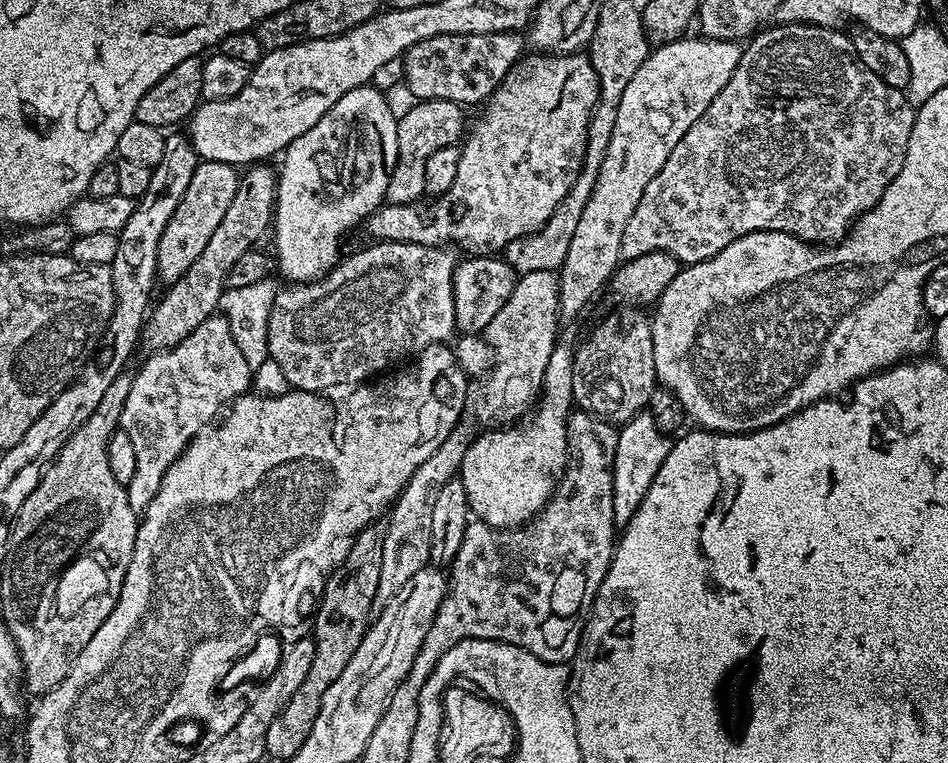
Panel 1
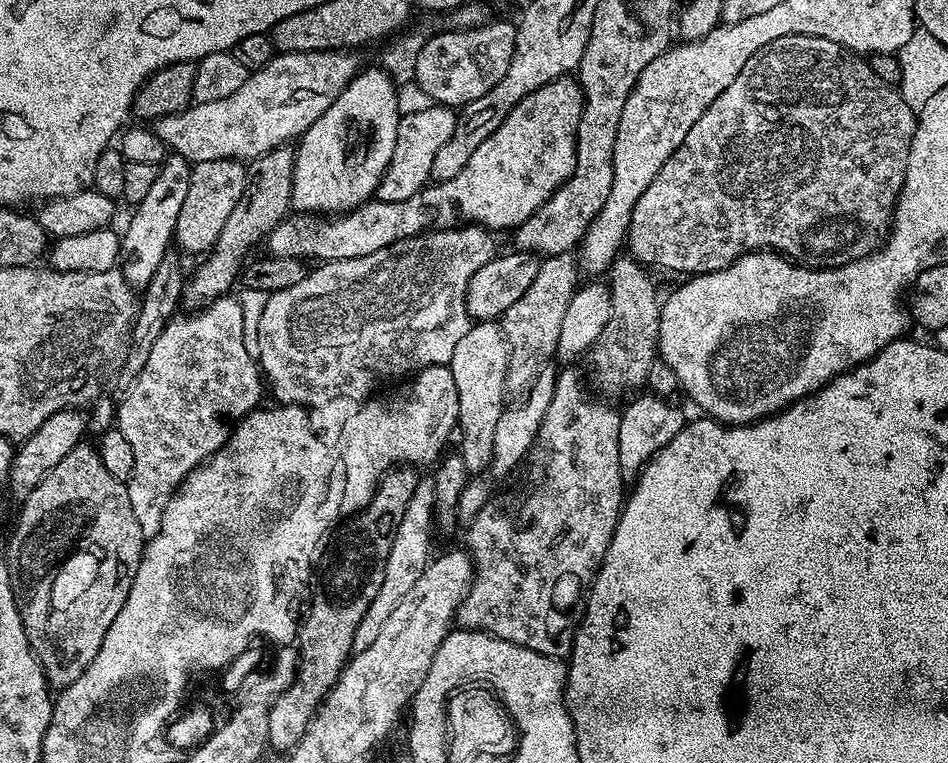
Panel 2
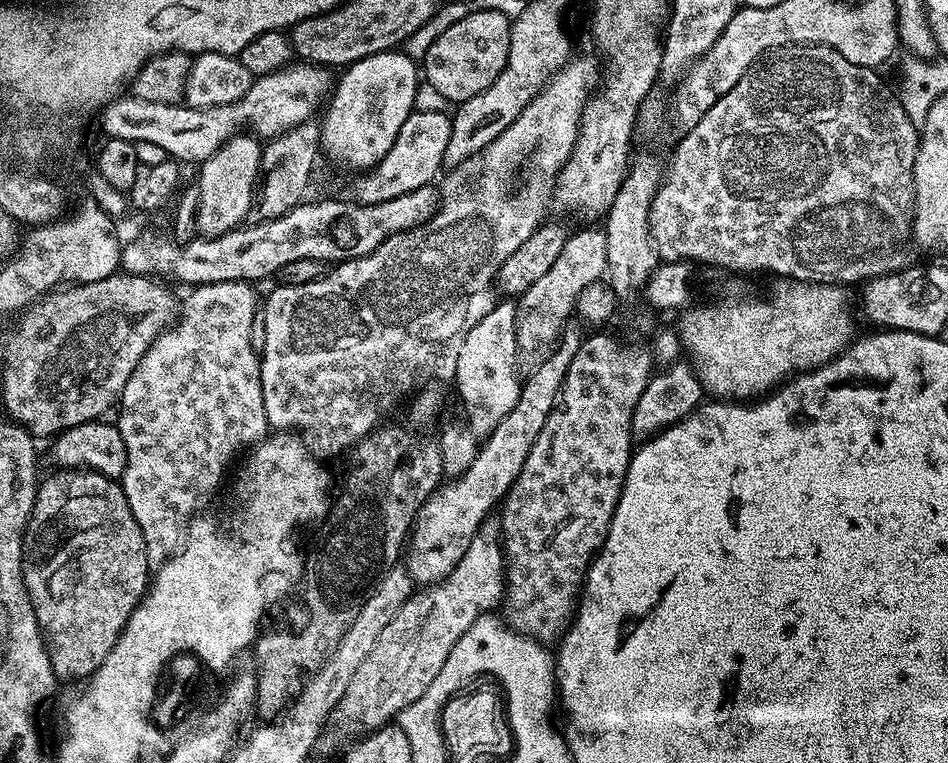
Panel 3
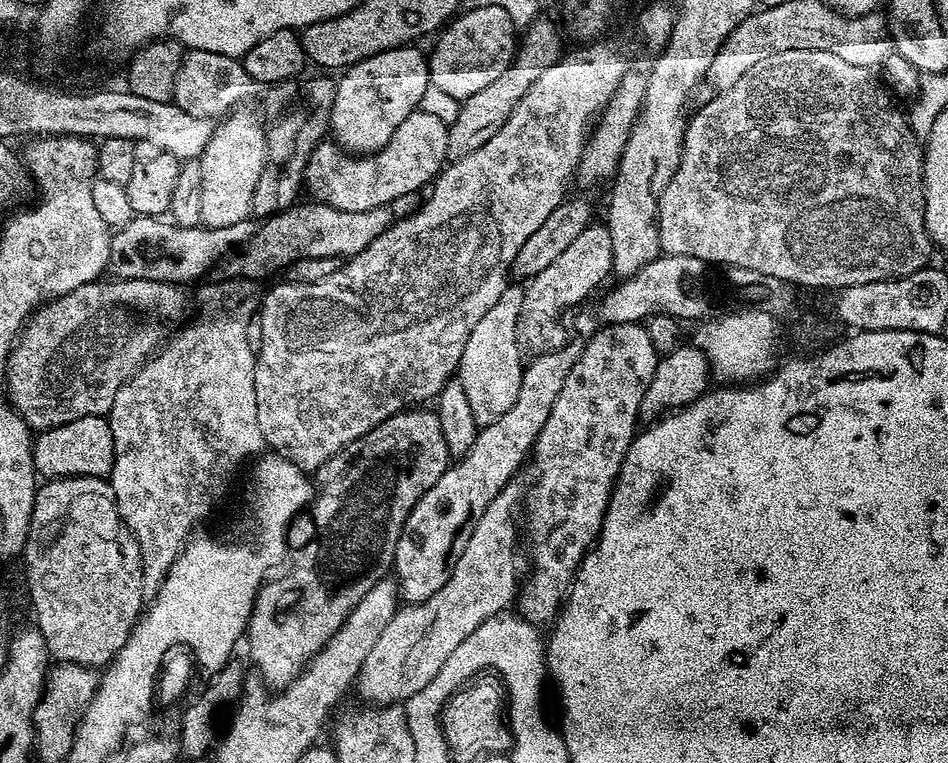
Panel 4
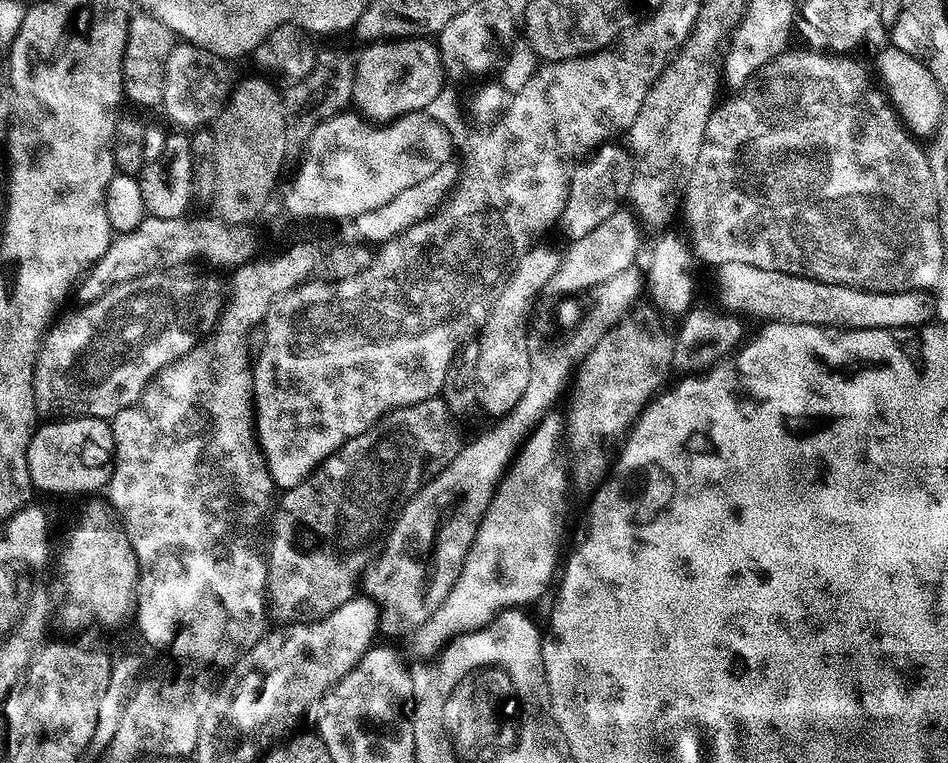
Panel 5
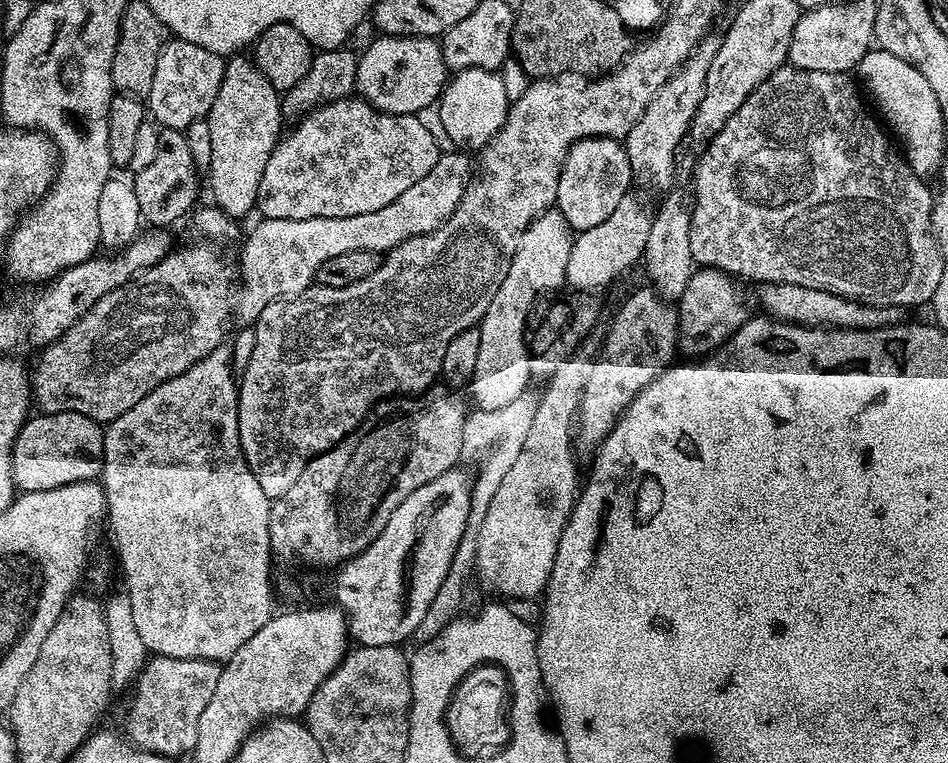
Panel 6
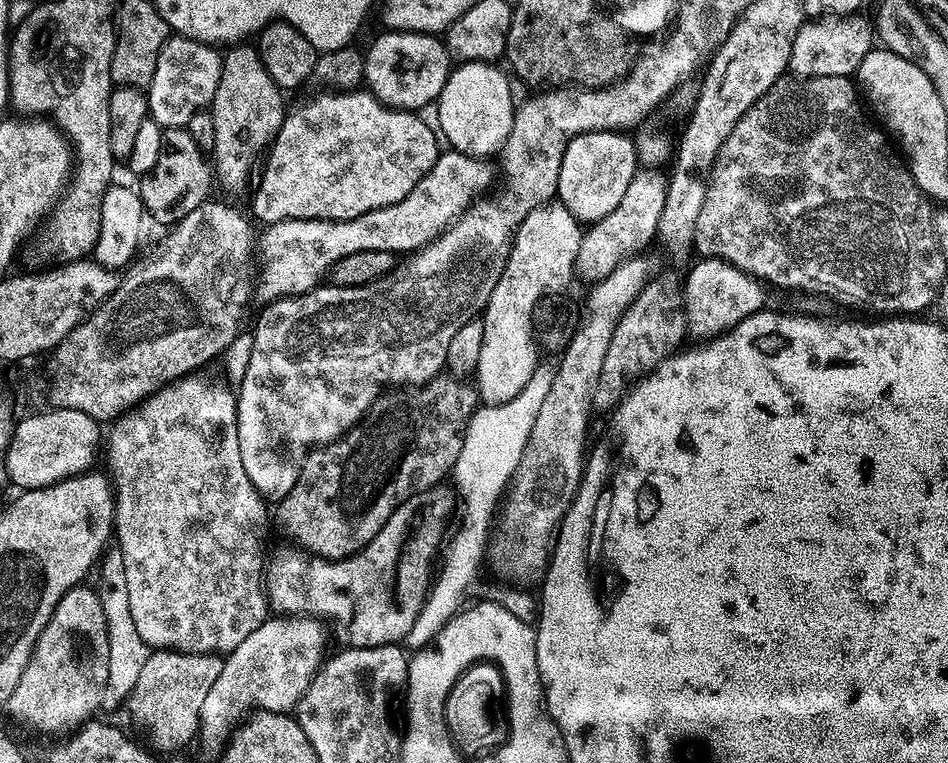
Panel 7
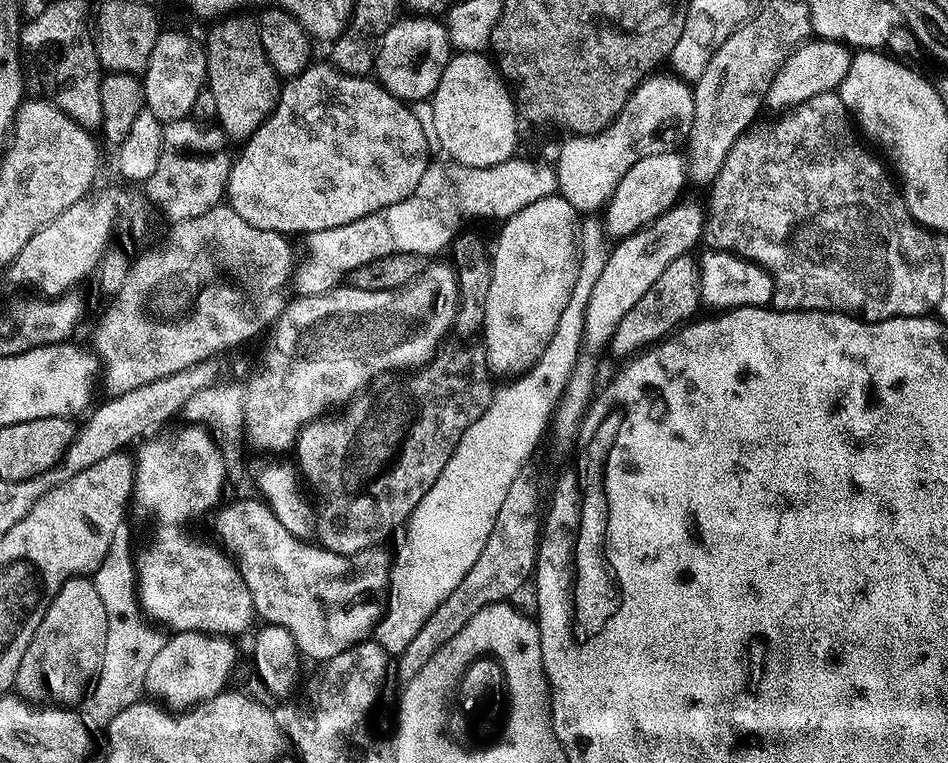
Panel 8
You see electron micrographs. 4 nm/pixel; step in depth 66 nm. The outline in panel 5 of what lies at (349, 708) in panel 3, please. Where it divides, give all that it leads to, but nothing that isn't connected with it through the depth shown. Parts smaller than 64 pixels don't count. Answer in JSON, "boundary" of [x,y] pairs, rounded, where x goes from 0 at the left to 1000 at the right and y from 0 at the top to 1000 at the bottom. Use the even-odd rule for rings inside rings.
{"boundary":[[[579,543],[571,550],[570,556],[564,564],[561,565],[560,571],[553,578],[549,585],[549,591],[544,594],[540,600],[539,608],[536,611],[535,619],[532,620],[532,625],[527,628],[526,634],[523,636],[523,645],[517,653],[517,663],[513,663],[513,674],[508,674],[508,684],[504,689],[504,695],[500,700],[500,710],[496,716],[496,721],[492,726],[489,733],[489,740],[487,747],[483,752],[483,758],[479,763],[479,768],[475,773],[475,779],[470,779],[470,784],[463,792],[458,799],[457,805],[450,814],[445,819],[445,827],[447,827],[447,849],[455,857],[460,857],[467,851],[468,845],[477,837],[478,834],[484,834],[492,828],[503,828],[506,823],[512,823],[518,813],[523,811],[528,802],[533,802],[535,797],[546,797],[552,798],[553,792],[561,792],[574,775],[578,771],[578,764],[582,760],[582,752],[588,751],[589,739],[586,744],[586,716],[589,713],[589,700],[591,697],[591,671],[593,668],[593,658],[595,655],[595,637],[599,634],[597,619],[586,609],[586,582],[589,581],[593,569],[592,554],[585,550],[585,544]]]}

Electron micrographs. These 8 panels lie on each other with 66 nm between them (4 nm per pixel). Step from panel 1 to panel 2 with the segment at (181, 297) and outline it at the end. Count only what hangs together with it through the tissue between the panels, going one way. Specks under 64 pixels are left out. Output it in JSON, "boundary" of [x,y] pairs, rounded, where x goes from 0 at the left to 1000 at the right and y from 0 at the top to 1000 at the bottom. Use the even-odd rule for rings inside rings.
{"boundary":[[[308,191],[290,194],[275,204],[267,204],[261,211],[262,232],[255,249],[255,260],[251,260],[251,270],[238,286],[238,296],[234,296],[234,307],[230,307],[230,317],[214,337],[215,341],[207,351],[204,362],[197,363],[192,389],[199,405],[210,406],[226,396],[232,388],[242,387],[253,366],[254,355],[263,337],[262,329],[270,318],[277,316],[305,282],[308,269],[308,245],[310,244],[310,212],[312,195]]]}

